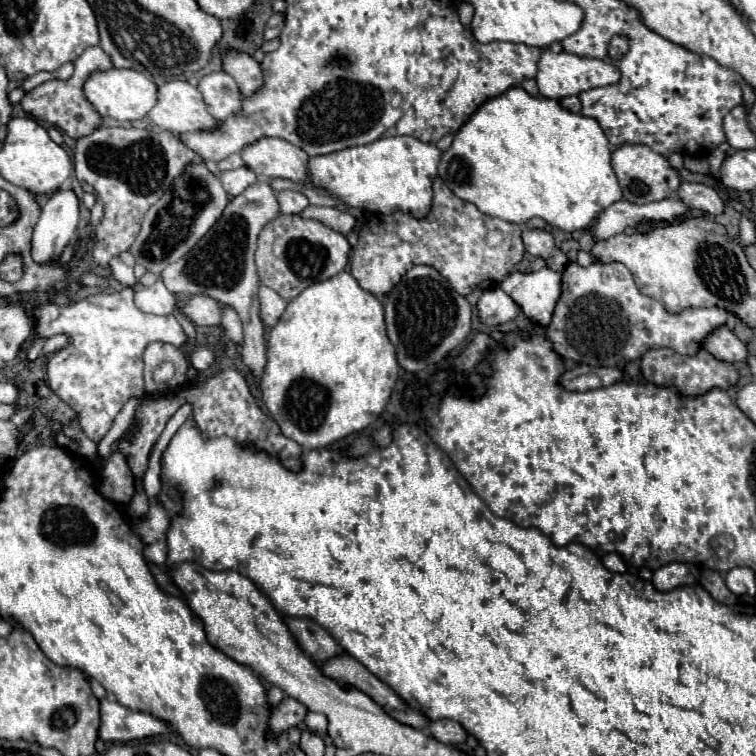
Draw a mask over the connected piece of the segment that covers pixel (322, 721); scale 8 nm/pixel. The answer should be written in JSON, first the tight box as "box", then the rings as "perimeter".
{"box":[305,712,327,734],"perimeter":[[[309,712],[305,724],[307,724],[307,728],[309,728],[311,732],[323,734],[323,732],[327,730],[327,716],[325,716],[325,714],[319,714],[319,712]]]}

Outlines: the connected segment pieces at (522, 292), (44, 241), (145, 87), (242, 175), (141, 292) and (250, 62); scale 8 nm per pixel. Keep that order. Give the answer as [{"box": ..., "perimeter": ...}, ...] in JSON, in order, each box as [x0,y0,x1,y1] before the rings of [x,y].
[{"box":[501,268,561,326],"perimeter":[[[549,268],[531,274],[513,272],[501,282],[501,290],[519,304],[531,322],[547,326],[561,296],[561,274]]]},{"box":[31,190,79,264],"perimeter":[[[57,190],[47,204],[41,210],[39,222],[33,228],[33,238],[31,238],[31,258],[37,264],[49,264],[57,262],[59,256],[63,254],[65,246],[73,240],[79,224],[79,200],[73,194],[73,190]]]},{"box":[85,68,157,122],"perimeter":[[[111,68],[107,72],[95,72],[89,76],[89,80],[85,82],[85,96],[101,116],[109,116],[119,122],[135,122],[143,120],[157,104],[157,84],[141,72]]]},{"box":[219,166,257,196],"perimeter":[[[241,166],[237,170],[229,170],[229,172],[223,172],[219,176],[223,188],[227,190],[227,194],[231,196],[239,196],[245,188],[249,188],[251,184],[257,182],[257,176],[253,170],[249,170],[247,166]]]},{"box":[135,282,175,316],"perimeter":[[[155,282],[149,288],[135,290],[135,304],[141,312],[167,316],[175,308],[175,296],[165,288],[163,282]]]},{"box":[223,52,263,96],"perimeter":[[[227,52],[223,56],[223,70],[235,78],[243,96],[253,96],[263,86],[263,72],[259,62],[243,52]]]}]

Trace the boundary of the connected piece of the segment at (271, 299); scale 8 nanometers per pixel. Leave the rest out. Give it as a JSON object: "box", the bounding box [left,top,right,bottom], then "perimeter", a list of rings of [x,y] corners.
{"box":[257,286,287,326],"perimeter":[[[259,286],[257,294],[259,294],[259,304],[261,304],[261,308],[259,308],[261,320],[267,326],[275,326],[277,320],[281,318],[281,314],[285,312],[287,300],[283,300],[275,290],[271,290],[267,286]]]}

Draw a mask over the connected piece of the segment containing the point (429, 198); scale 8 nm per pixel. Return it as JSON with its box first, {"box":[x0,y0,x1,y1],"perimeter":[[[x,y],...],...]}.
{"box":[307,136,441,218],"perimeter":[[[395,136],[309,158],[307,168],[313,186],[327,190],[347,206],[373,214],[395,214],[401,210],[415,218],[425,218],[433,202],[433,180],[437,176],[439,160],[441,150],[435,144],[411,136]]]}

